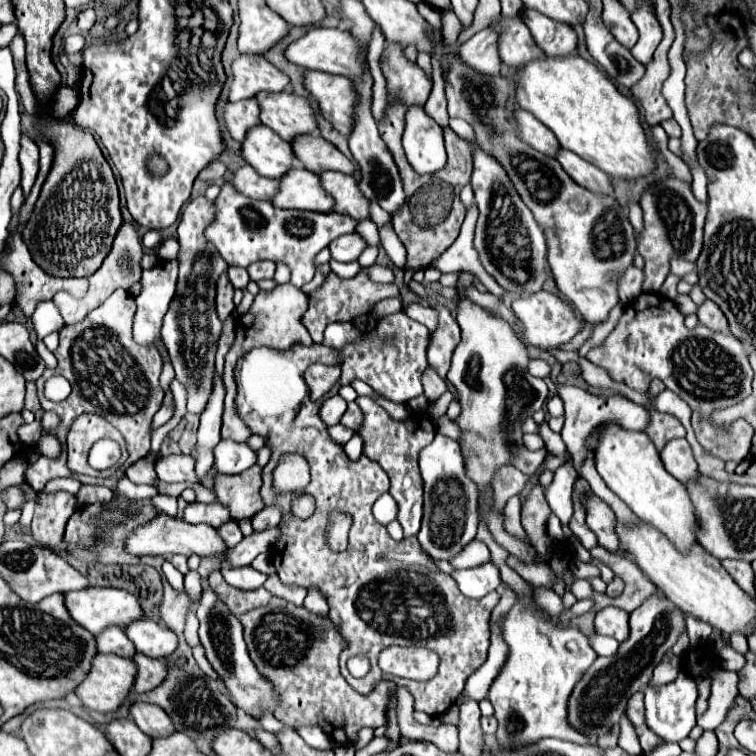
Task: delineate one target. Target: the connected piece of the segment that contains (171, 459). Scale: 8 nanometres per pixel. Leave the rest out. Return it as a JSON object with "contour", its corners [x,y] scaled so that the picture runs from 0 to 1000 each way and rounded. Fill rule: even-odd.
{"contour":[[[224,601],[208,608],[205,624],[213,638],[258,638],[255,606],[245,601]]]}

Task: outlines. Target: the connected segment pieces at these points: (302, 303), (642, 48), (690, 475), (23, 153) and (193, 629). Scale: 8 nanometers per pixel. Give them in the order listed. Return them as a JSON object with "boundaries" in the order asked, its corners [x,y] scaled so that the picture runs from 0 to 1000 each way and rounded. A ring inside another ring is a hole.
{"boundaries":[[[[372,376],[358,386],[345,384],[337,392],[337,399],[332,402],[332,407],[316,421],[316,437],[311,444],[311,452],[306,455],[300,471],[298,471],[298,492],[295,492],[295,505],[300,513],[300,524],[298,524],[298,545],[295,545],[295,566],[292,566],[292,579],[303,579],[311,585],[321,585],[324,579],[332,577],[329,566],[319,558],[319,553],[311,548],[311,503],[308,503],[308,487],[316,471],[321,471],[327,463],[332,463],[335,458],[356,458],[364,463],[380,463],[382,458],[388,458],[390,452],[398,455],[411,455],[411,444],[406,439],[406,434],[398,429],[398,418],[403,415],[409,405],[409,394],[406,389],[401,389],[398,384],[393,384],[385,376]]],[[[856,3],[845,11],[845,16],[837,16],[835,24],[845,40],[845,53],[835,63],[835,71],[840,79],[845,79],[851,87],[856,87],[864,77],[864,69],[869,66],[869,61],[874,56],[874,34]]],[[[893,579],[882,585],[882,590],[877,590],[874,595],[874,608],[885,627],[893,630],[898,638],[917,635],[922,630],[922,611],[906,579]]],[[[33,175],[28,183],[25,214],[28,214],[28,249],[30,249],[30,257],[36,262],[36,257],[41,254],[41,246],[46,243],[49,228],[52,228],[52,196],[44,188],[44,183]]],[[[251,804],[246,816],[243,840],[247,851],[253,856],[258,856],[266,852],[263,840],[262,840],[262,832],[263,832],[263,821],[259,816],[257,806]]]]}

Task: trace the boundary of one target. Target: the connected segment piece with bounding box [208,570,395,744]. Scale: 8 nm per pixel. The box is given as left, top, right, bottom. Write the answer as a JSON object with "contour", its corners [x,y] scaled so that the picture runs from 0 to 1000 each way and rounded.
{"contour":[[[283,754],[275,770],[290,794],[300,799],[306,812],[316,817],[329,868],[340,886],[369,913],[374,934],[364,942],[366,952],[385,963],[419,958],[446,984],[470,981],[472,966],[480,960],[509,960],[509,939],[522,905],[505,899],[487,921],[472,918],[448,889],[448,865],[456,857],[456,849],[435,817],[425,817],[411,812],[406,804],[388,802],[374,791],[356,786],[351,778],[308,778],[296,769],[291,754]]]}

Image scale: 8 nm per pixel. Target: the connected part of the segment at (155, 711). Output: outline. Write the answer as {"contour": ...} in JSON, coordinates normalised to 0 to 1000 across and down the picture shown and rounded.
{"contour":[[[176,929],[171,934],[171,944],[179,952],[179,958],[200,976],[213,976],[229,968],[226,950],[218,944],[216,937],[197,931],[197,929]]]}

